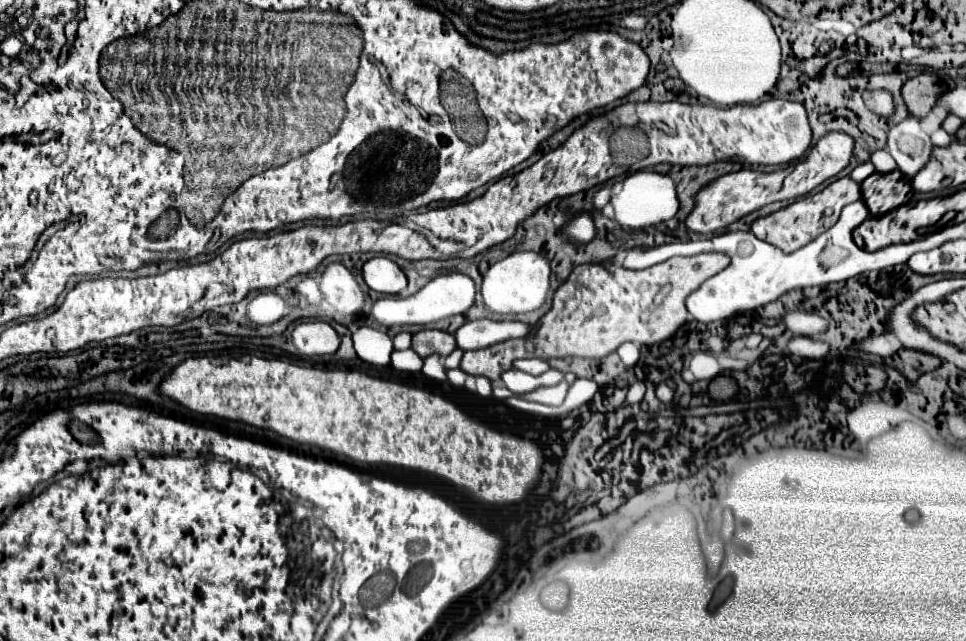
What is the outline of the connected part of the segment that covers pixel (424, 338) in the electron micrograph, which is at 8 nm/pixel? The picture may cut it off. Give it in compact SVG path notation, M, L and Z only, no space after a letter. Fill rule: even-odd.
M421 330L417 334L413 334L413 344L411 348L421 356L427 358L433 352L439 352L441 356L451 354L457 348L455 336L443 330Z

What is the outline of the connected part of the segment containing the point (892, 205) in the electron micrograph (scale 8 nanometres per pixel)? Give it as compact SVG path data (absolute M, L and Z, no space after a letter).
M893 170L889 174L873 172L861 182L861 194L869 212L873 216L881 216L909 202L913 196L911 178L905 178L905 174L899 170Z

